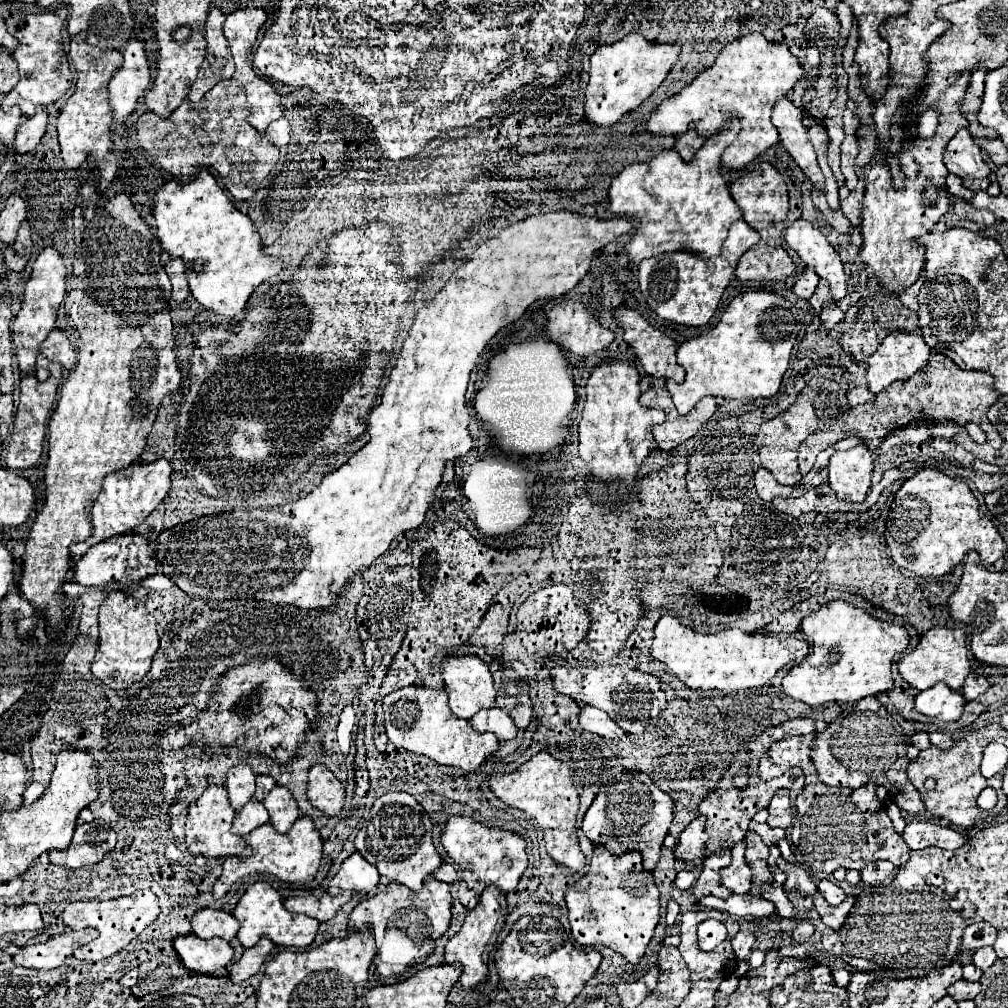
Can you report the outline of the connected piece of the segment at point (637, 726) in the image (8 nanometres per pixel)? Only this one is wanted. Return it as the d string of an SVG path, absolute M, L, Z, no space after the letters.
M544 658L554 690L570 696L576 702L594 706L604 710L612 720L622 718L622 724L632 724L632 732L640 732L646 728L650 720L654 720L662 708L666 708L666 696L660 688L660 680L652 674L646 674L636 668L622 668L622 666L608 666L608 668L564 668L550 658Z

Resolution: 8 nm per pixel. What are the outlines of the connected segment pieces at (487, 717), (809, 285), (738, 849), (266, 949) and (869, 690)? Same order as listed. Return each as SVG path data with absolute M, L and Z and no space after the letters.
M490 708L474 714L470 724L476 732L494 732L500 740L512 740L518 732L514 720L500 708Z
M804 270L800 276L798 276L798 280L796 280L796 284L794 284L794 294L798 296L798 298L804 298L804 300L808 300L812 294L814 294L814 290L816 290L816 286L818 286L818 276L816 276L816 272L814 270Z
M742 840L732 850L732 861L728 868L722 870L722 884L736 894L748 894L752 886L752 872L745 860L745 842Z
M262 938L256 946L252 946L250 950L244 950L242 958L230 966L230 972L228 972L230 980L238 984L238 982L248 980L250 976L254 976L272 950L274 950L274 944L268 938Z
M832 600L820 606L802 620L800 630L812 648L798 666L790 668L782 686L790 698L810 706L824 702L858 702L866 696L892 690L892 658L910 644L910 634L904 626L882 622L844 600Z

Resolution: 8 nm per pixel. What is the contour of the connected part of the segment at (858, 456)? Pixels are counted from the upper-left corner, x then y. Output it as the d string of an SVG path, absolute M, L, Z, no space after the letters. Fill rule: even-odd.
M856 446L846 452L836 452L830 458L830 486L836 496L846 502L864 502L870 492L874 454L866 446Z

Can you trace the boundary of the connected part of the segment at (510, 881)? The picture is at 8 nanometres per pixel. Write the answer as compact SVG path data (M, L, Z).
M452 816L442 828L440 842L460 872L458 898L468 910L478 904L482 890L490 884L496 884L502 892L516 890L516 884L528 864L526 842L522 836L502 828L480 824L468 816Z

